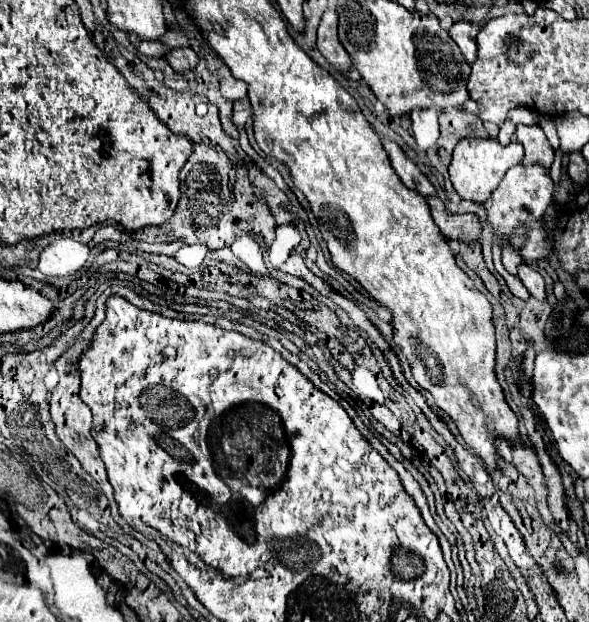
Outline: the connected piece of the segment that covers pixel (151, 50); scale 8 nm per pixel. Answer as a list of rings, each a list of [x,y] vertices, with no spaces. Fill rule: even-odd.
[[[130,35],[130,43],[136,47],[138,53],[148,55],[148,57],[164,57],[168,51],[168,47],[160,39],[146,41],[146,39],[138,39],[136,35]]]

